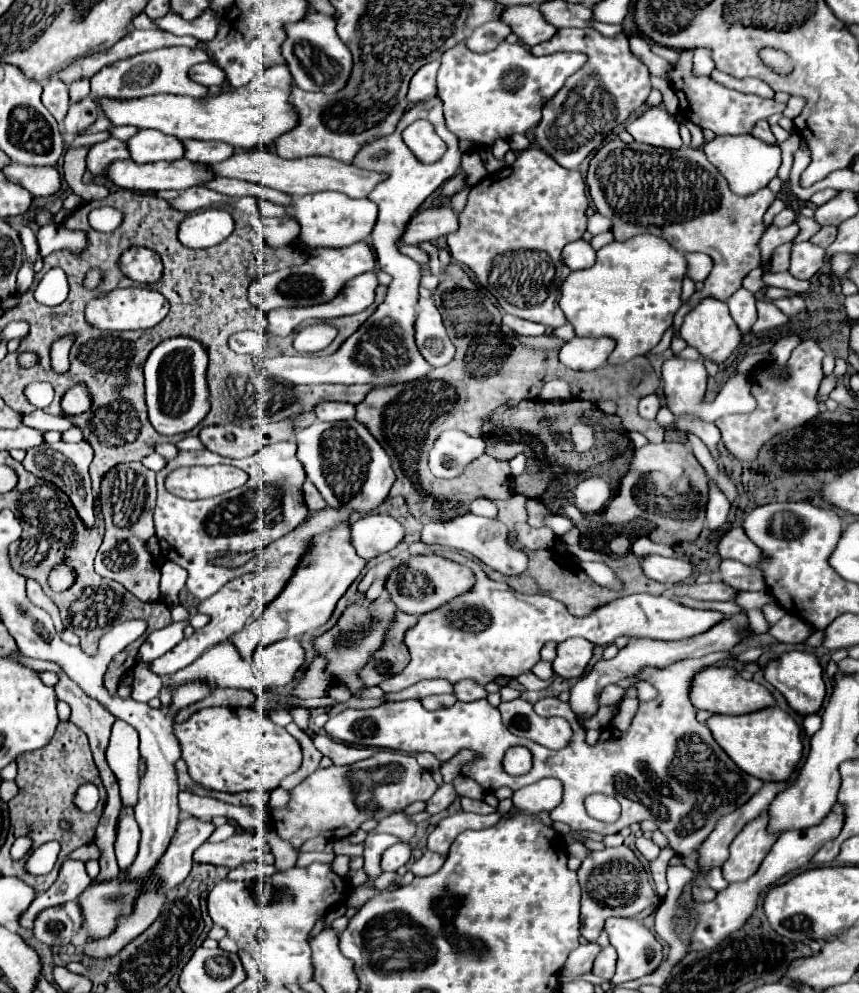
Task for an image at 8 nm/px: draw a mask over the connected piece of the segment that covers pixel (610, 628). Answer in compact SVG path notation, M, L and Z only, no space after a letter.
M450 551L448 557L474 571L474 589L436 611L418 617L418 623L406 631L406 647L412 659L402 673L382 681L380 689L384 693L402 691L418 681L436 677L448 679L450 683L474 679L482 685L498 675L518 677L540 661L540 649L548 641L560 643L570 637L582 637L594 645L610 645L618 637L684 639L704 633L724 619L722 613L696 611L662 595L628 595L600 605L584 617L574 617L564 603L550 595L520 595L506 583L488 579L476 561L456 551Z

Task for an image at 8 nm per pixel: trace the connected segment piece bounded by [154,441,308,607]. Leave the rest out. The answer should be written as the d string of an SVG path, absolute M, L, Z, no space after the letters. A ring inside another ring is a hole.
M282 441L262 447L258 453L244 459L230 459L218 453L210 453L208 449L200 451L180 451L178 457L170 459L162 471L156 473L158 483L158 499L154 509L154 525L156 537L160 541L162 557L184 567L188 571L186 589L194 595L194 607L206 597L220 591L228 581L232 581L232 573L228 569L216 569L210 565L210 557L220 551L254 551L262 549L286 533L294 531L304 523L308 509L302 501L302 483L306 481L306 473L302 463L296 457L296 443ZM184 465L234 465L248 473L248 483L240 489L232 489L224 495L186 501L164 489L164 479L170 471Z

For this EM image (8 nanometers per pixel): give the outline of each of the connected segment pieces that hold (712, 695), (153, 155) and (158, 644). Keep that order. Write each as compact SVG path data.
M706 667L700 669L690 685L690 701L698 709L706 709L710 713L724 713L724 715L744 715L758 711L762 707L772 707L774 697L766 691L764 685L758 685L754 681L742 679L734 669L730 667Z
M142 129L126 141L130 157L136 163L154 163L154 161L174 161L174 157L184 155L180 139L164 135L156 129Z
M190 618L178 623L172 622L169 626L162 628L146 639L146 643L140 647L138 659L140 661L154 661L156 657L164 655L172 647L176 647L184 639L184 629L190 625Z

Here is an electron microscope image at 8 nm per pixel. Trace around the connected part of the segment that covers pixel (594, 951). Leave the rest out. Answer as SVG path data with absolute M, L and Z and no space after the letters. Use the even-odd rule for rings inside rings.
M598 943L580 945L578 949L574 949L568 955L568 961L564 963L562 975L584 975L584 973L590 973L592 971L592 963L594 963L598 953L600 953L600 945Z

